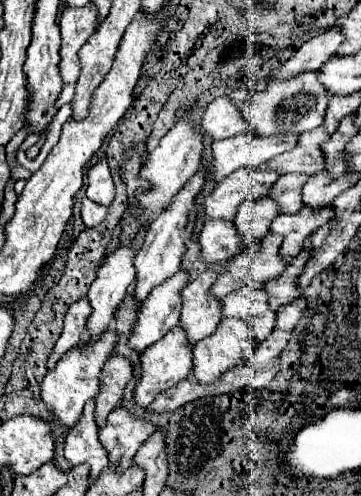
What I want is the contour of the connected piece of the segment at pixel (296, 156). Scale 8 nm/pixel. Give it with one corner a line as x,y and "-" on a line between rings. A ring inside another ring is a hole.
323,128
305,132
301,134
301,140
293,150
273,158
271,162
267,162
267,166
275,168
279,174
289,172
317,174
325,168
325,156
321,156
321,144
325,144
325,140
329,140
329,134

